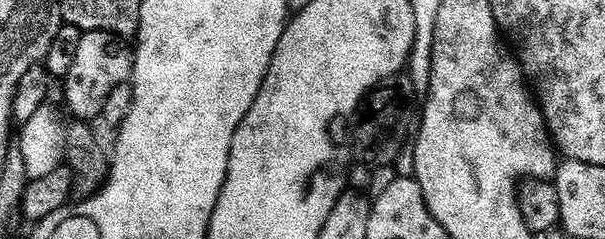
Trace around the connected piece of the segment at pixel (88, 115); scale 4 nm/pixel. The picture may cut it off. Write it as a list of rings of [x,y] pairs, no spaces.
[[[85,31],[82,45],[78,45],[78,57],[74,57],[74,69],[63,80],[64,99],[68,107],[80,119],[99,120],[104,106],[114,89],[125,86],[132,78],[134,51],[119,35],[105,31]]]

